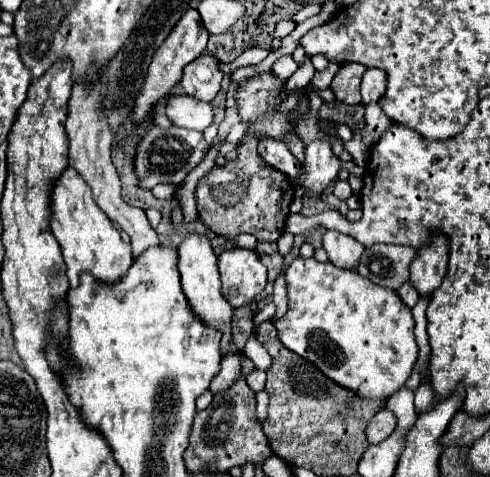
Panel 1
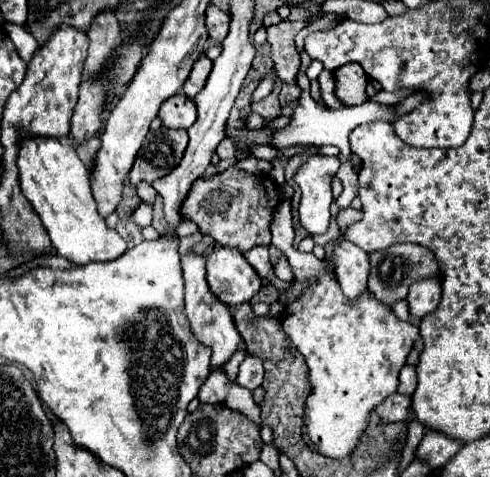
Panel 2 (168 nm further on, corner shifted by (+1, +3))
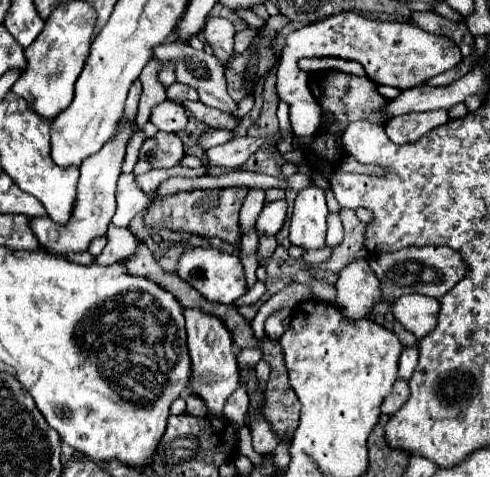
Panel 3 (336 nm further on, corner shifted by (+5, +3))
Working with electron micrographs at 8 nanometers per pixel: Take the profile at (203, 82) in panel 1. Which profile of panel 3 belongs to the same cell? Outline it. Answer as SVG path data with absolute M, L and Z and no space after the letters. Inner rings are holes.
M181 82L171 84L171 86L167 88L167 96L169 96L171 100L175 100L175 102L179 102L179 100L199 100L199 94L197 94L191 86L185 86L185 84L181 84Z

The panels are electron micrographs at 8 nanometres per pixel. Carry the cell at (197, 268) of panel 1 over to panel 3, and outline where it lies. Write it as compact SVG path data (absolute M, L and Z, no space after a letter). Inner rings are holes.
M185 310L187 320L187 348L191 356L191 384L189 392L199 396L207 404L207 414L221 416L227 398L239 386L239 368L231 334L219 322L219 318L203 314L201 310Z

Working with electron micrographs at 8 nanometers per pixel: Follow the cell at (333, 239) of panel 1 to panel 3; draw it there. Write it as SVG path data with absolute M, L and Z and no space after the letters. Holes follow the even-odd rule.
M355 260L345 266L339 272L335 290L335 308L339 308L339 312L351 320L369 318L373 306L381 302L379 280L367 260Z

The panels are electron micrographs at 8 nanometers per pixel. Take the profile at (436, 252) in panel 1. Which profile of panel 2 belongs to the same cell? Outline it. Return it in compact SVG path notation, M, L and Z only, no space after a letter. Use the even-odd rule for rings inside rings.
M437 276L427 278L427 280L417 280L409 288L409 312L411 318L421 320L425 314L433 312L441 300L441 280Z

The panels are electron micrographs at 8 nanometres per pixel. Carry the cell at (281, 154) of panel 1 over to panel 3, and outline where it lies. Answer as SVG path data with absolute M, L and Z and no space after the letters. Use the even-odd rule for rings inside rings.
M167 40L163 44L159 44L159 48L153 48L153 56L157 60L161 60L161 64L169 64L173 62L175 64L175 76L177 76L177 82L183 82L191 88L195 88L201 96L201 102L205 106L211 106L211 108L217 108L221 112L235 112L237 104L231 100L231 96L227 94L227 82L225 82L225 68L219 64L219 60L213 56L213 54L207 54L205 50L195 50L191 48L189 44L179 44L179 40Z

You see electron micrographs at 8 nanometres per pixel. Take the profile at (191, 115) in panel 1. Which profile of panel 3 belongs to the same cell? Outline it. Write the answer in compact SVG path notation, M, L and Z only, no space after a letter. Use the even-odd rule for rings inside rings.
M165 100L157 106L153 106L149 122L153 126L157 126L157 130L163 130L163 132L179 132L185 128L187 118L189 116L181 104L173 102L173 100Z

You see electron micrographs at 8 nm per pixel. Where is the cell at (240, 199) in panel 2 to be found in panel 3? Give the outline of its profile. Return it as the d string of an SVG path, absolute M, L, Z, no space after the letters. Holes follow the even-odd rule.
M233 186L233 188L221 188L221 190L193 190L193 192L181 192L173 194L167 198L153 200L143 216L145 226L159 230L177 230L177 232L187 232L187 234L197 234L205 238L223 238L229 244L239 244L241 240L241 230L239 230L239 210L241 204L247 196L249 188L245 186Z

